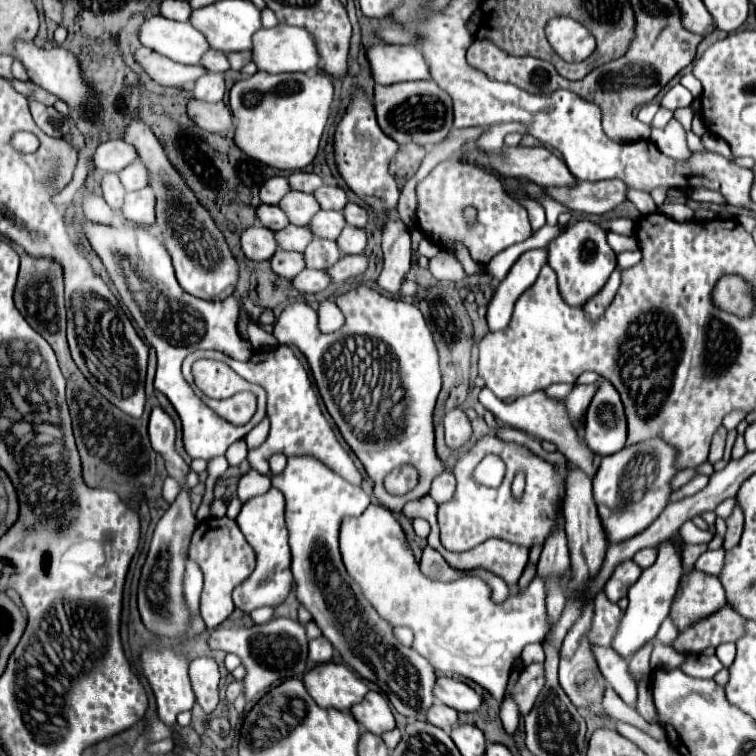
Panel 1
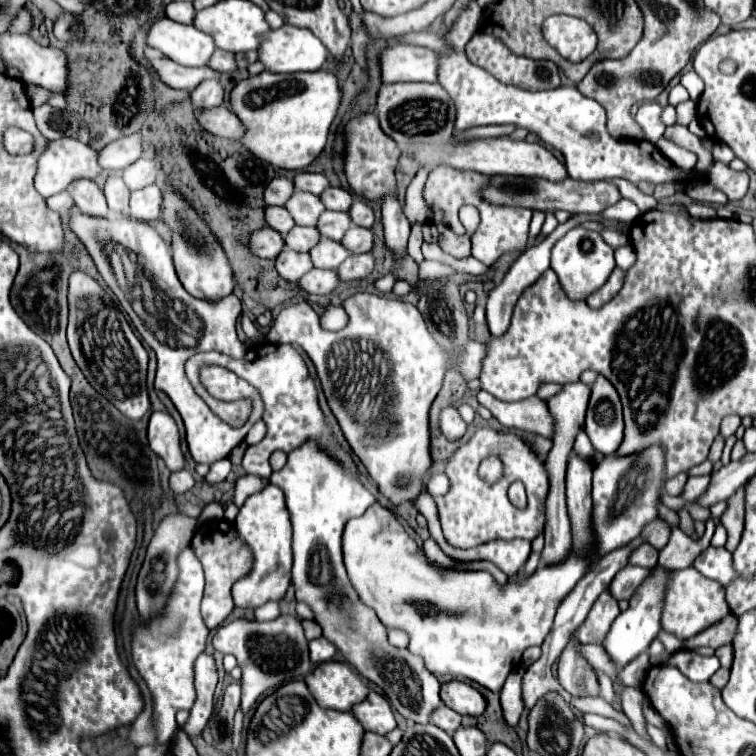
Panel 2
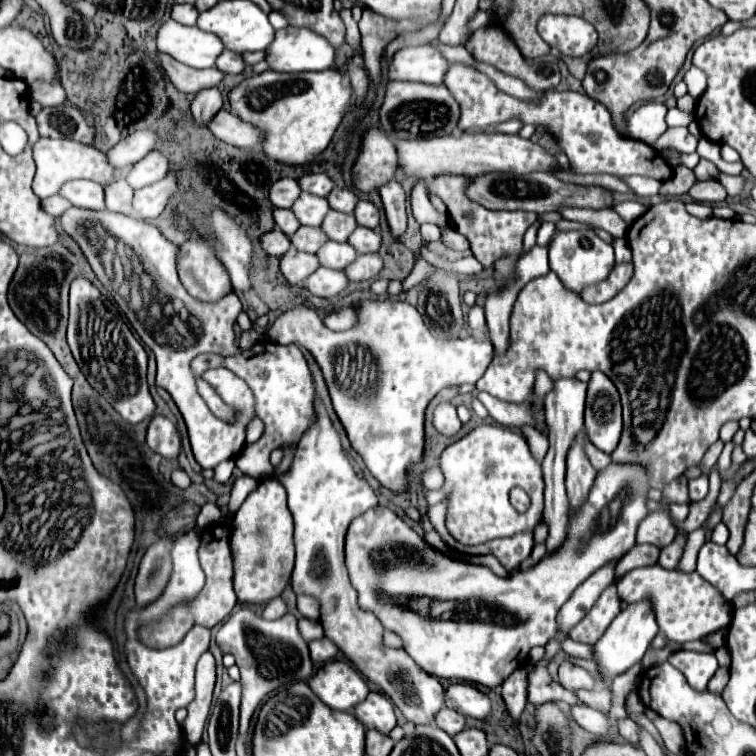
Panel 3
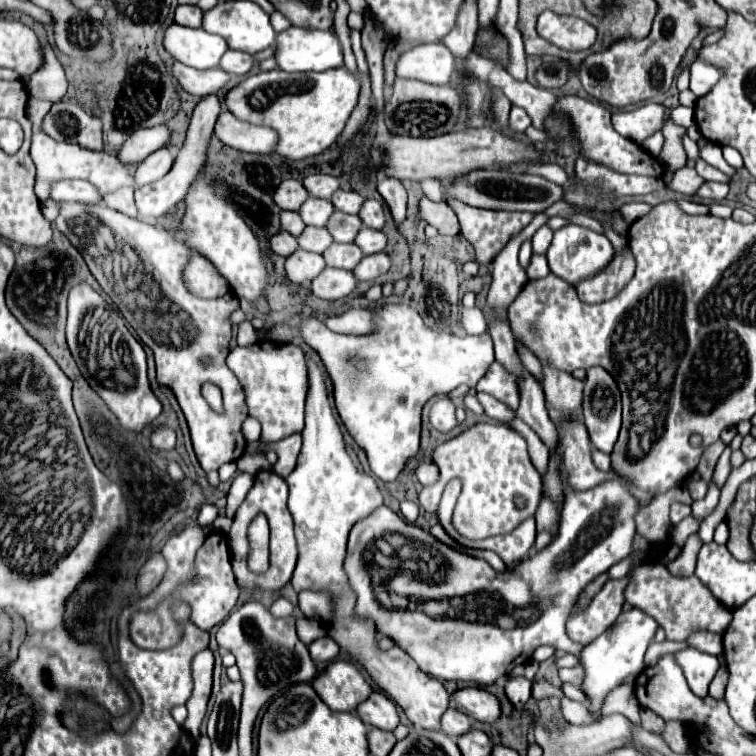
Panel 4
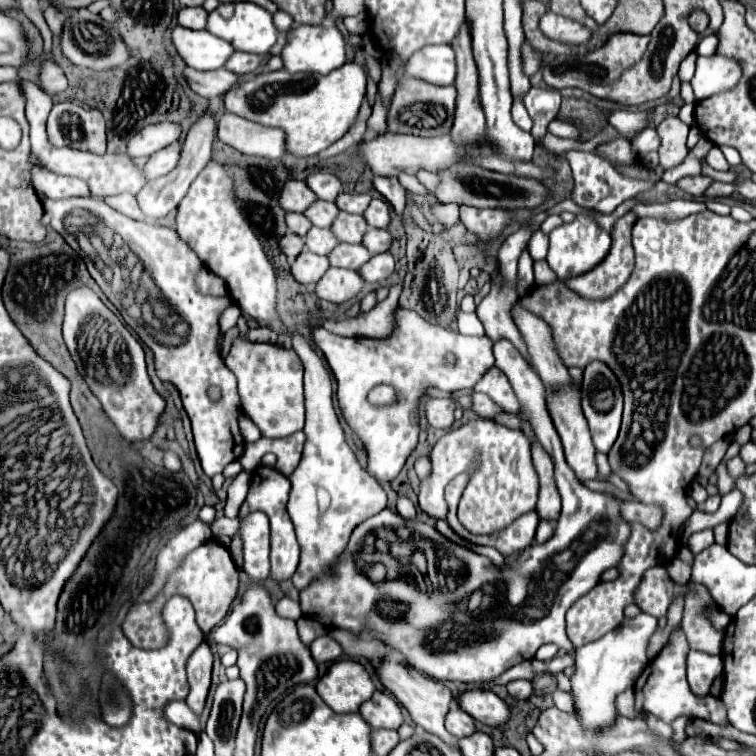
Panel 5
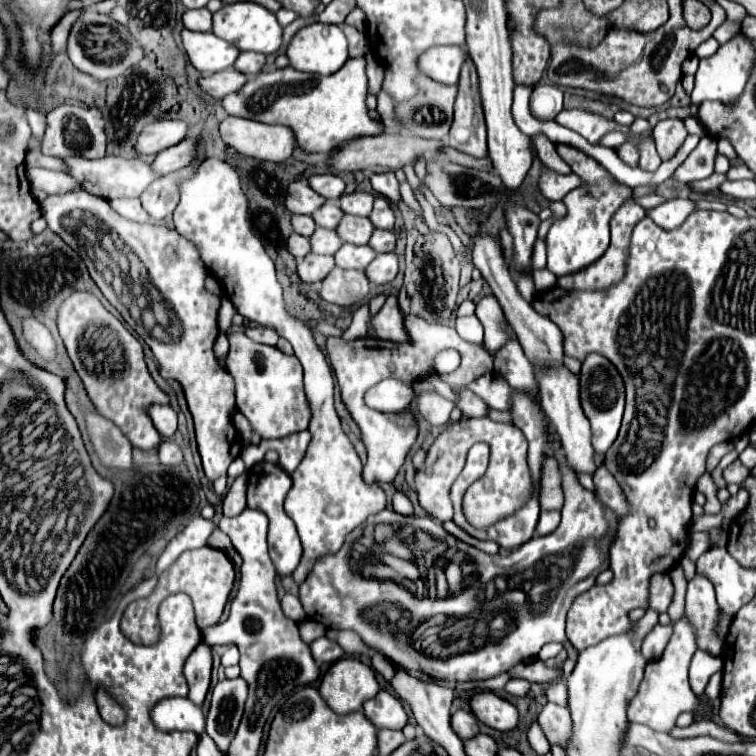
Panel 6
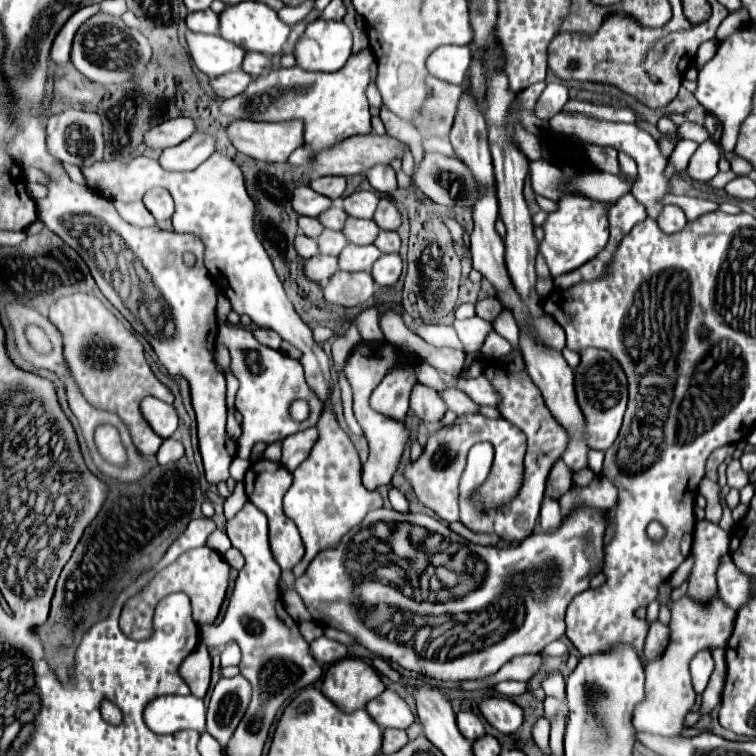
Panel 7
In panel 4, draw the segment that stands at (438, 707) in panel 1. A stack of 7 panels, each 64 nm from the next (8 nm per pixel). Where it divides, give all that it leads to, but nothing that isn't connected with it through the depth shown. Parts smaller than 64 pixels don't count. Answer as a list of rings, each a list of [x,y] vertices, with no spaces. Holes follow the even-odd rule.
[[[448,708],[448,710],[442,714],[440,726],[442,726],[442,730],[444,730],[448,736],[458,738],[460,734],[464,734],[464,732],[470,730],[470,720],[468,720],[468,716],[464,716],[462,712],[456,712],[454,708]]]

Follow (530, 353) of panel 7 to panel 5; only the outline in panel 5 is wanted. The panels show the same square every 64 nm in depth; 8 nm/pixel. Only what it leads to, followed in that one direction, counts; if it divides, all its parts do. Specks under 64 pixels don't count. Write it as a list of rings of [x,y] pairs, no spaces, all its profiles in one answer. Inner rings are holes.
[[[562,388],[562,390],[550,390],[548,392],[548,412],[552,416],[552,422],[562,438],[562,446],[564,446],[564,456],[566,456],[566,462],[568,466],[574,470],[576,478],[580,482],[586,482],[586,480],[596,480],[598,478],[598,470],[596,470],[596,462],[594,462],[594,444],[592,444],[592,438],[590,438],[590,432],[588,432],[588,424],[584,420],[584,414],[582,414],[582,408],[580,408],[580,394],[576,388]]]

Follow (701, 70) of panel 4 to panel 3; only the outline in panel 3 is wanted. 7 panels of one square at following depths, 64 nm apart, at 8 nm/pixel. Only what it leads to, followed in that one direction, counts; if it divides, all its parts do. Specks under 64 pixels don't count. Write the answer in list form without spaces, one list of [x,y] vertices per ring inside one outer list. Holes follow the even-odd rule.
[[[692,66],[692,68],[684,74],[682,80],[686,82],[688,94],[690,94],[692,98],[694,98],[694,96],[700,96],[700,94],[704,92],[704,88],[706,88],[706,76],[704,76],[704,72],[700,72],[700,68],[696,68],[696,66]]]

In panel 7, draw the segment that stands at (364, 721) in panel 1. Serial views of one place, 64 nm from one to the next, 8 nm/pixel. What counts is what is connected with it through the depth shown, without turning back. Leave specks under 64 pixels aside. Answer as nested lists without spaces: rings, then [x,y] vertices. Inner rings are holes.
[[[384,690],[378,698],[370,700],[366,712],[380,728],[408,728],[414,722],[410,706],[392,690]]]

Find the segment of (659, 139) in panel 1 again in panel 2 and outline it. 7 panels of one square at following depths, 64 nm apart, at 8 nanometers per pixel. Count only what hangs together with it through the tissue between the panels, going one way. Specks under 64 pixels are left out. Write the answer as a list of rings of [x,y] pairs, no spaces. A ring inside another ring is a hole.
[[[660,136],[660,140],[656,142],[656,146],[660,148],[660,152],[668,158],[668,160],[672,160],[676,166],[680,166],[680,168],[686,168],[686,170],[692,170],[694,166],[696,166],[696,154],[694,152],[690,152],[690,150],[686,150],[686,148],[682,148],[682,146],[678,146],[674,140],[670,140],[670,138],[666,138],[666,136]]]

